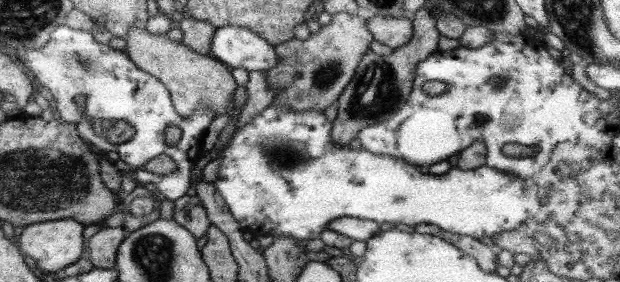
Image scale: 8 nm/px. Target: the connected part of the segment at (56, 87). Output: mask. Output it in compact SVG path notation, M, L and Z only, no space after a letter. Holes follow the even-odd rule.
M65 23L50 32L50 38L46 44L40 48L28 49L18 62L39 88L46 87L48 91L51 91L57 109L55 111L60 114L59 120L76 125L79 136L89 141L97 151L119 153L119 159L132 166L129 173L136 178L139 185L146 183L156 185L159 195L170 201L176 201L186 194L191 184L192 169L203 151L201 147L203 135L208 126L218 117L206 102L200 102L191 117L181 117L174 109L168 88L151 73L138 68L130 60L126 51L103 44L94 39L89 31L70 28ZM168 125L183 128L183 135L177 146L166 145L164 130ZM162 153L166 153L176 163L174 172L169 175L159 175L143 169L145 163Z

